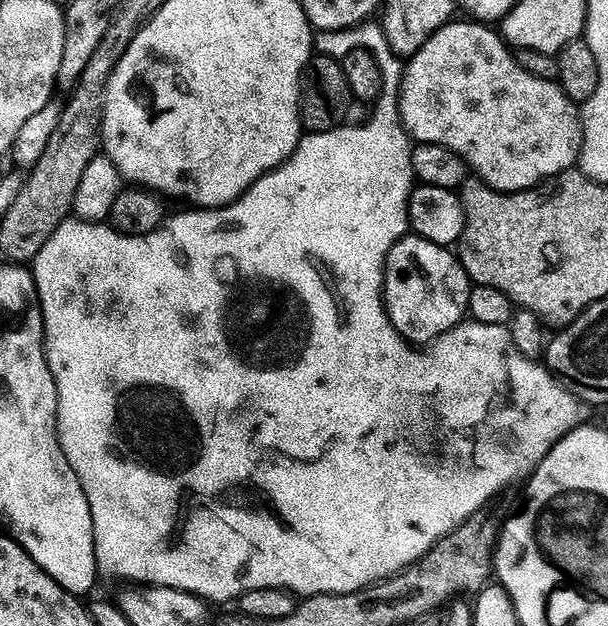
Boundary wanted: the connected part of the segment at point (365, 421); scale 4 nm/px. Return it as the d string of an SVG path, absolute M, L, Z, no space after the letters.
M375 22L354 24L351 28L316 31L313 36L313 48L319 54L342 54L349 50L364 48L369 50L375 58L379 69L383 72L383 90L378 100L374 101L375 113L364 124L344 123L342 126L328 132L307 132L300 135L299 145L293 150L290 160L279 164L271 172L266 172L251 188L243 192L238 200L227 204L224 208L192 207L191 212L179 212L168 215L163 221L163 227L158 232L150 232L144 236L126 236L112 228L110 223L83 221L78 218L68 218L53 230L49 242L41 246L41 250L33 261L33 275L35 289L39 295L39 305L43 315L43 349L47 355L47 365L53 374L53 382L57 386L59 399L59 415L57 427L59 430L59 444L67 455L67 461L77 474L81 482L81 490L85 490L85 498L89 502L89 510L93 518L93 538L95 539L95 567L107 576L116 576L119 582L134 582L139 586L160 584L176 588L182 592L191 592L202 600L234 601L242 592L257 590L258 588L286 588L296 597L316 596L317 594L345 594L356 592L378 580L385 580L394 576L403 568L419 561L426 552L437 543L449 530L461 526L461 522L468 520L473 513L486 509L486 504L498 494L502 488L507 488L515 479L526 477L534 472L535 467L547 457L547 451L564 435L574 428L586 425L591 416L592 405L578 400L576 393L570 387L564 386L552 373L548 372L542 363L525 358L517 346L513 346L513 338L509 330L501 325L486 325L472 318L464 318L457 326L441 334L430 344L416 346L408 344L407 339L393 326L387 316L387 308L383 304L383 267L391 247L400 238L408 235L407 200L411 197L413 187L413 173L411 170L411 149L413 141L403 129L399 120L399 83L403 80L404 61L395 55L389 46L380 25Z

